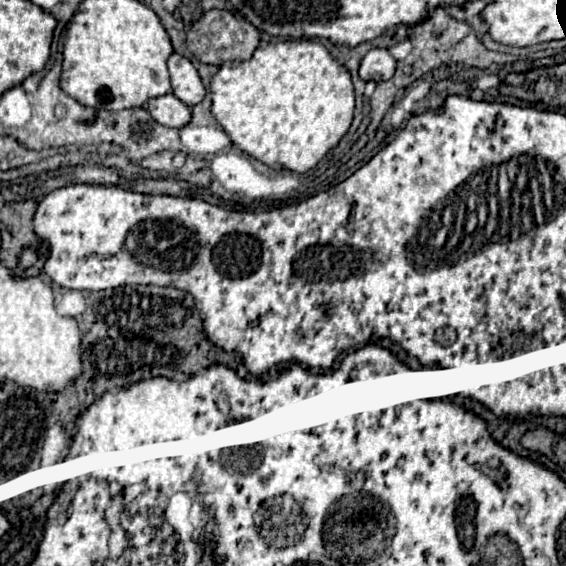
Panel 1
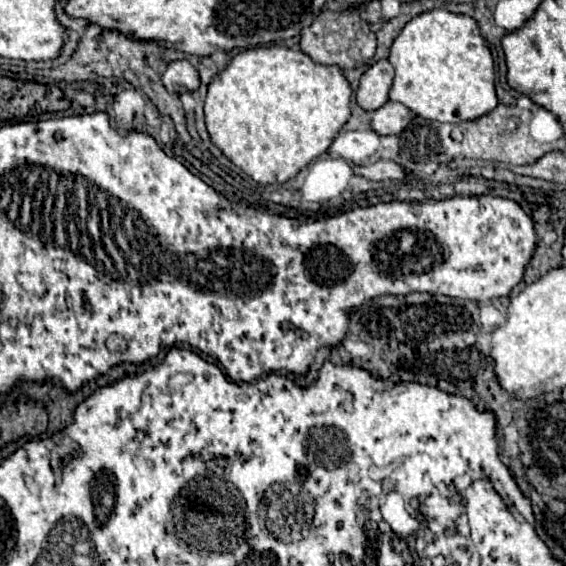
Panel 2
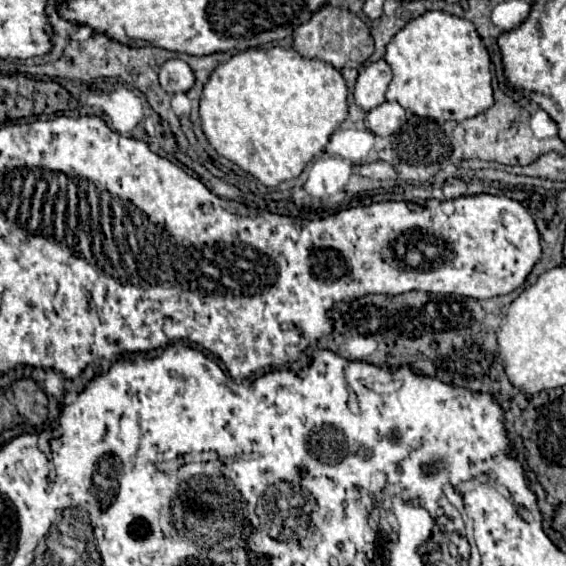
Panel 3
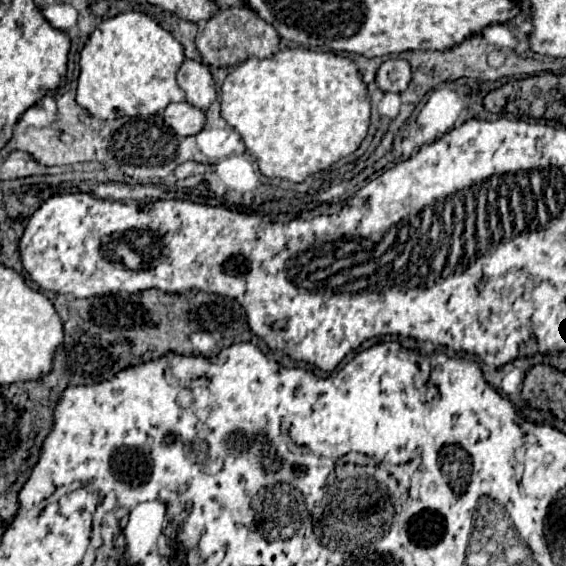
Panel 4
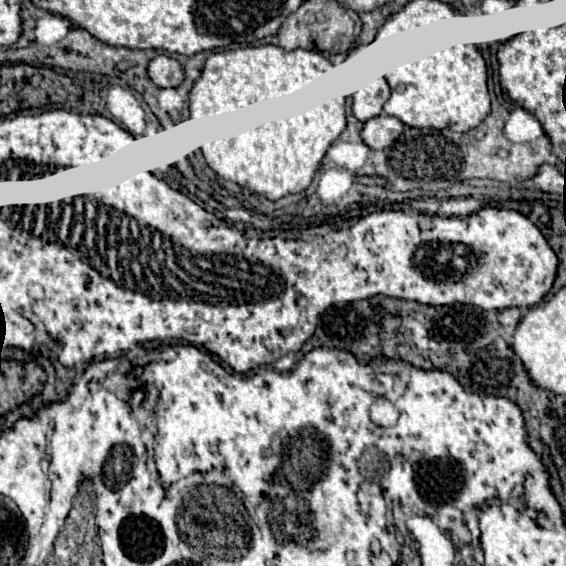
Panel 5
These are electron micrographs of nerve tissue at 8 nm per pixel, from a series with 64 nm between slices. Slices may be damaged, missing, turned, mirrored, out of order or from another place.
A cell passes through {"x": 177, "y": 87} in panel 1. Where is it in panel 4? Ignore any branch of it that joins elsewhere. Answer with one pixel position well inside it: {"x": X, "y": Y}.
{"x": 195, "y": 79}

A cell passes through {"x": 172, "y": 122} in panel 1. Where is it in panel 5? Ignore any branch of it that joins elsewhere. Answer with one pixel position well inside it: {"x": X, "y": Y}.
{"x": 380, "y": 132}

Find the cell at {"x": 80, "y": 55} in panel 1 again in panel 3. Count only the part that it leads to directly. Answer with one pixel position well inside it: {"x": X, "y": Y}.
{"x": 441, "y": 70}

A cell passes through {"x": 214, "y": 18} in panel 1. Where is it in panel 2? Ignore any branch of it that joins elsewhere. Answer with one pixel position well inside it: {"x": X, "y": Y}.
{"x": 338, "y": 38}

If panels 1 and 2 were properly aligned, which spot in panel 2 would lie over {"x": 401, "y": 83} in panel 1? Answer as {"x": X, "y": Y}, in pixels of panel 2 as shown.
{"x": 160, "y": 96}

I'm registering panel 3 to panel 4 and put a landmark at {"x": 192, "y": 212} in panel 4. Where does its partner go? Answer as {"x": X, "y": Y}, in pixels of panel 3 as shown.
{"x": 373, "y": 212}

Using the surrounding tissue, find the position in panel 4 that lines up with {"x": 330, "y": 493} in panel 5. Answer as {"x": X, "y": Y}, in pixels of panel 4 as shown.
{"x": 239, "y": 480}

